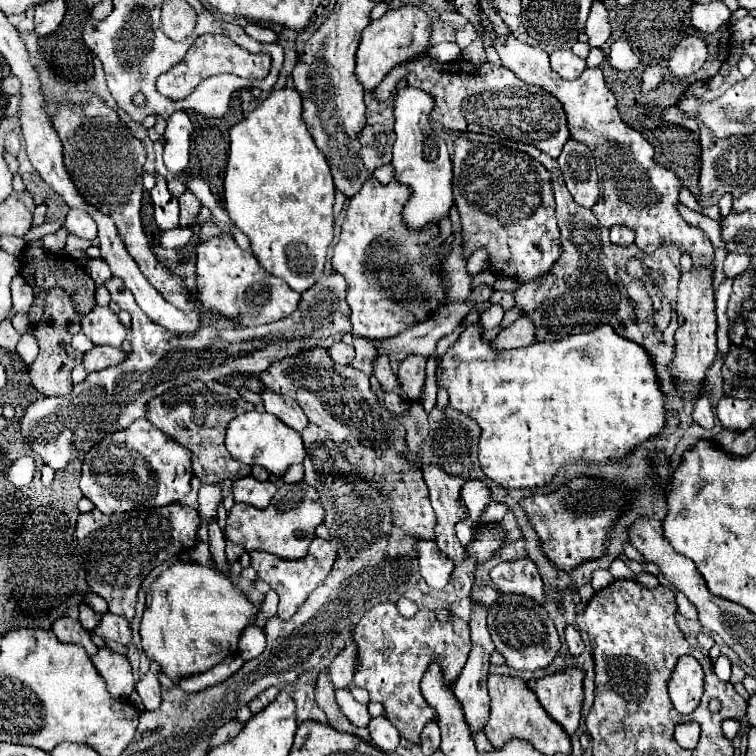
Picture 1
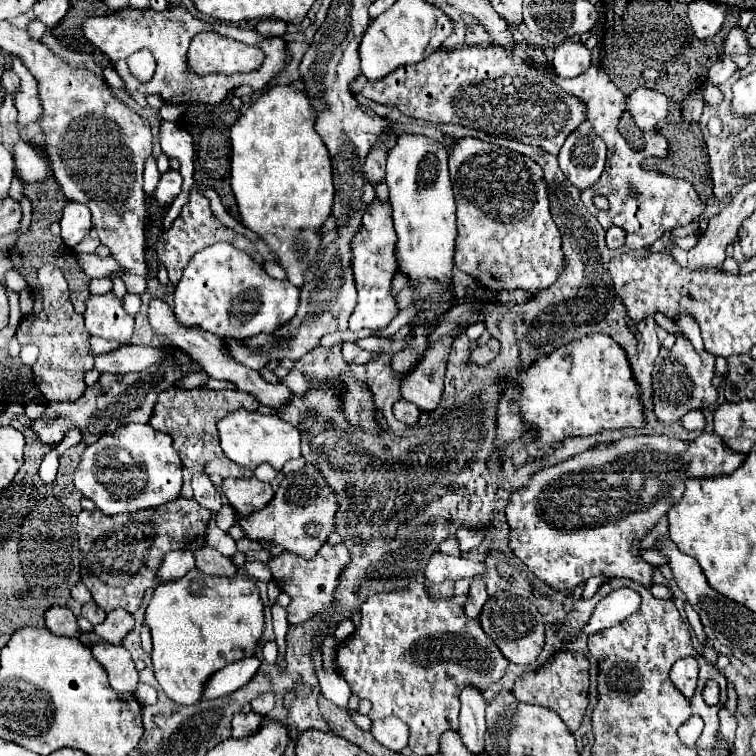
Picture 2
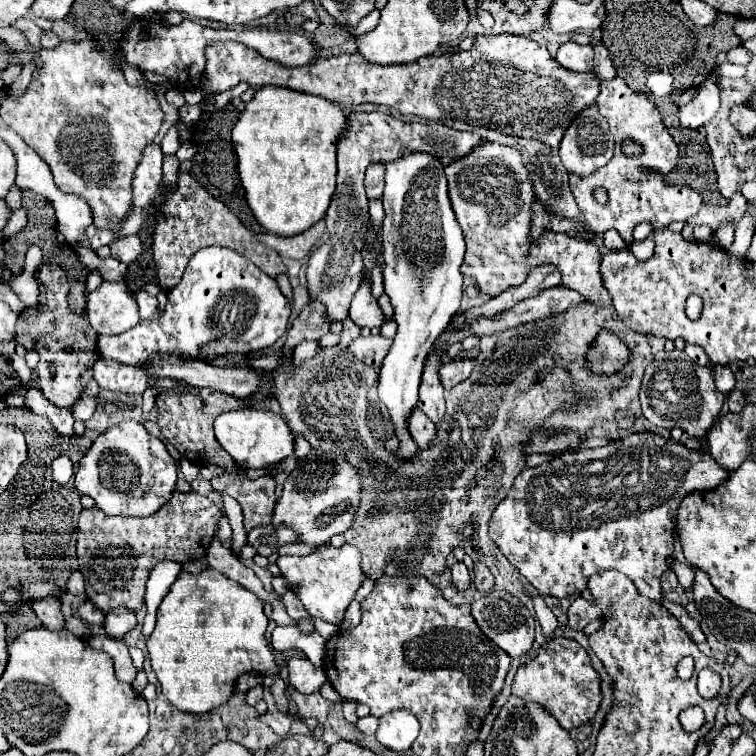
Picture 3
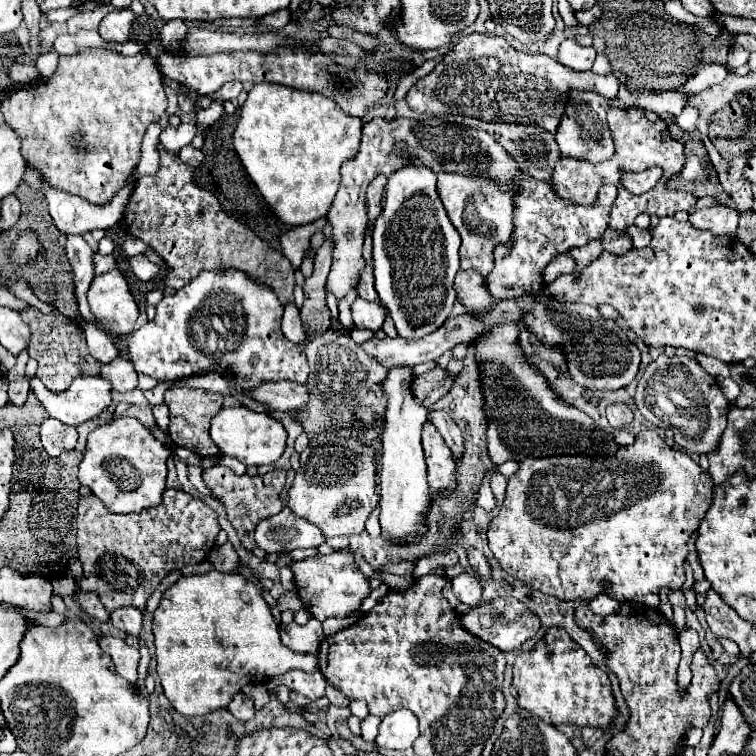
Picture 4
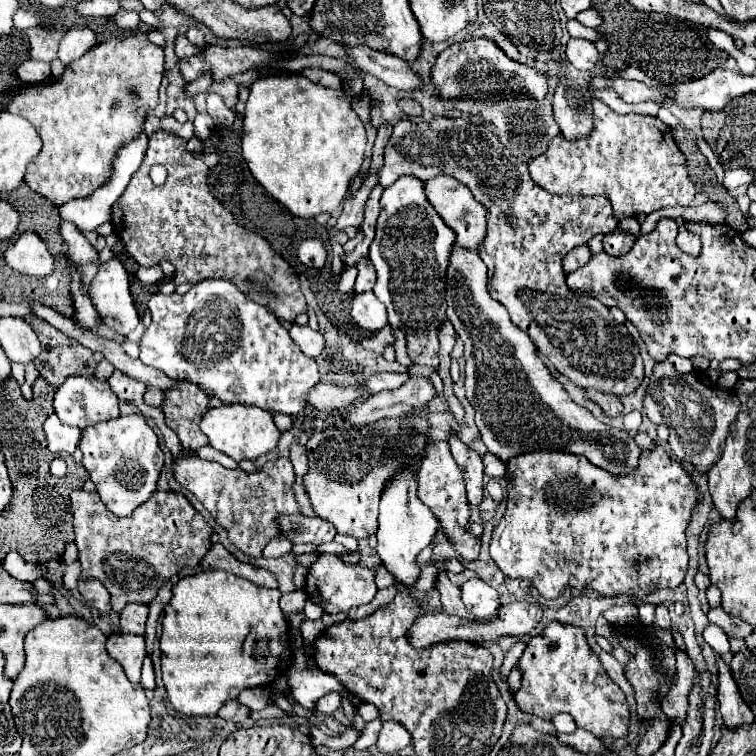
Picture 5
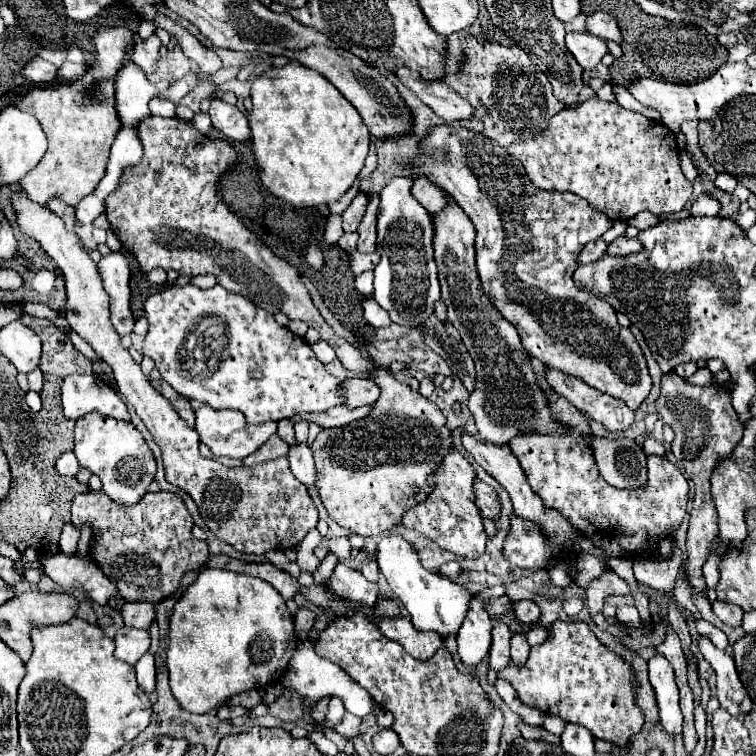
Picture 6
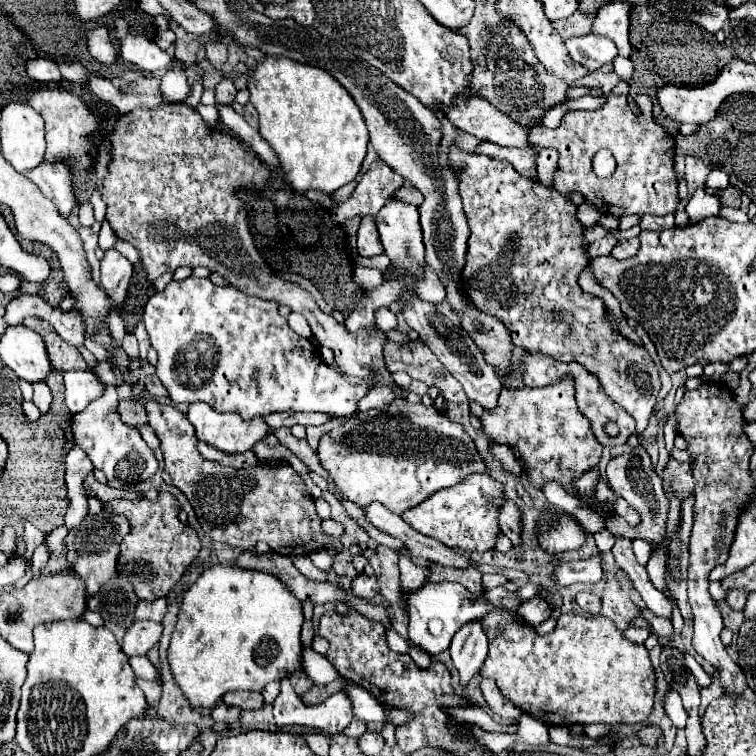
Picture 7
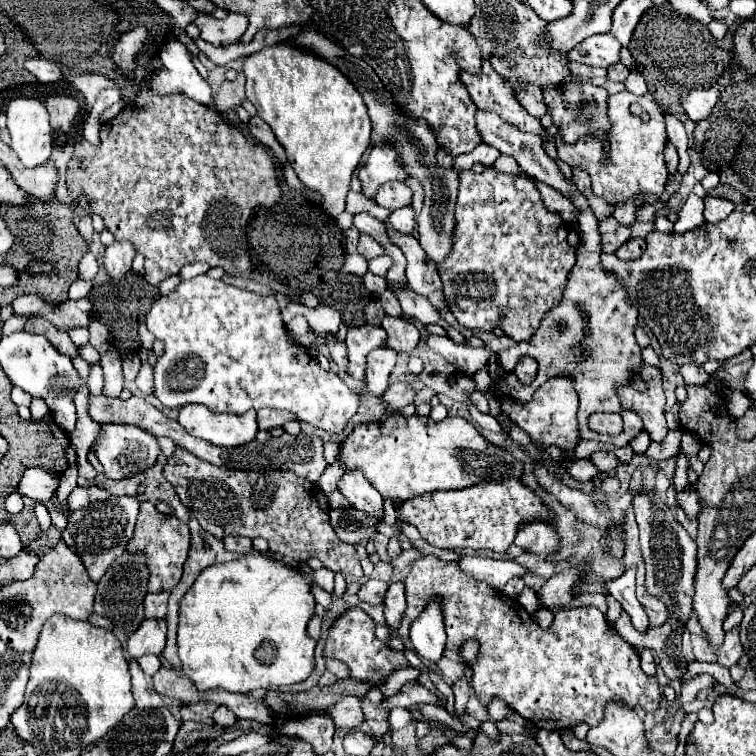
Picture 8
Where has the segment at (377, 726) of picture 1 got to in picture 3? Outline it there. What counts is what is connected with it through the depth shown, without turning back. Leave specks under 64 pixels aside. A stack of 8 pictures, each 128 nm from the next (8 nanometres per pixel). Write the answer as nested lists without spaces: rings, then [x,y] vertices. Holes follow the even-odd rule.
[[[394,710],[380,718],[376,740],[394,752],[406,752],[418,738],[418,730],[418,718],[410,710]]]

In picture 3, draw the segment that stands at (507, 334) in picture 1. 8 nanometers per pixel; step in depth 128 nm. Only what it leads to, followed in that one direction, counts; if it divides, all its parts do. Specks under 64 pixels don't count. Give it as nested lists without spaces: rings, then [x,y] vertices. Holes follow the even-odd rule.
[[[462,360],[462,362],[448,362],[448,364],[442,364],[442,368],[438,370],[438,376],[440,376],[440,382],[446,390],[450,390],[452,386],[460,384],[462,380],[466,380],[474,368],[476,360]]]

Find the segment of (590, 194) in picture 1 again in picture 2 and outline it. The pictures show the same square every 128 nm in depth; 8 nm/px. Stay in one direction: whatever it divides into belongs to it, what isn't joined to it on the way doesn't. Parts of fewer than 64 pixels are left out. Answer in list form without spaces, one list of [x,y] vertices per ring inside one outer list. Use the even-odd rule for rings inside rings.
[[[582,122],[564,142],[558,154],[560,168],[566,178],[578,188],[590,188],[604,170],[606,144],[594,132],[590,122]]]

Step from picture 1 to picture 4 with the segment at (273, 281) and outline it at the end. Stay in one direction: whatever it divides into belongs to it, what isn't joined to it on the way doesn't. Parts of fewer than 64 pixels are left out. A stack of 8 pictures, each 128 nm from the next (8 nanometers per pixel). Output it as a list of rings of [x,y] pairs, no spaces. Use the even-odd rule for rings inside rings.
[[[202,272],[190,284],[180,288],[172,296],[164,296],[156,304],[156,316],[144,328],[126,336],[132,364],[138,372],[152,376],[158,382],[178,380],[184,376],[198,374],[202,370],[212,370],[220,366],[224,374],[232,376],[242,390],[254,390],[262,382],[306,382],[308,380],[308,360],[302,350],[292,344],[280,330],[282,322],[282,304],[270,292],[270,288],[262,288],[262,284],[254,284],[244,272]]]

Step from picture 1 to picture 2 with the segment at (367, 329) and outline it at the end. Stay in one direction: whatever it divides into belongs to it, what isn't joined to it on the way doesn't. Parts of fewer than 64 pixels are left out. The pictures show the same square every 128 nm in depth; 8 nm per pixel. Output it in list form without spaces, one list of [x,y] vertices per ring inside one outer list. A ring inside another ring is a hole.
[[[374,200],[368,206],[368,212],[364,212],[362,230],[352,240],[352,272],[358,288],[358,304],[350,316],[350,330],[382,330],[386,328],[392,318],[398,314],[396,300],[390,294],[390,282],[396,272],[396,260],[394,260],[394,226],[390,220],[390,204],[380,204]]]

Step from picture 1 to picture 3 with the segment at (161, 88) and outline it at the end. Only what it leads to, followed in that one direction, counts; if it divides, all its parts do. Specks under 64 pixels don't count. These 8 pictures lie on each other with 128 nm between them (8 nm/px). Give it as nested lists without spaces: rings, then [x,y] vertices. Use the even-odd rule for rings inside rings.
[[[478,34],[468,52],[424,56],[410,64],[376,64],[364,60],[360,54],[340,54],[318,58],[318,62],[298,68],[286,68],[280,62],[266,60],[238,42],[212,44],[206,50],[202,82],[206,94],[230,90],[240,82],[248,82],[250,86],[274,84],[322,96],[338,102],[346,112],[360,104],[382,104],[418,118],[442,120],[448,116],[474,126],[494,128],[502,134],[536,138],[552,148],[558,148],[570,120],[586,104],[592,104],[600,92],[600,82],[592,72],[570,72],[542,44],[512,34]]]

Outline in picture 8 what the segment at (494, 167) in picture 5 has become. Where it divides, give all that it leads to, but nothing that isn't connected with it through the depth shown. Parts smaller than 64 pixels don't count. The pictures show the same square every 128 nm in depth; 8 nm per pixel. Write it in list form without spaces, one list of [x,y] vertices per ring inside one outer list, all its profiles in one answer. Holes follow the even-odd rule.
[[[486,168],[482,174],[476,174],[476,172],[462,172],[460,174],[460,186],[458,186],[458,200],[456,200],[456,208],[454,208],[454,246],[452,246],[452,252],[450,256],[436,266],[438,274],[440,274],[440,280],[442,280],[442,292],[444,292],[444,298],[446,298],[446,304],[448,308],[452,310],[454,318],[458,320],[458,324],[462,328],[468,328],[468,330],[478,330],[478,332],[490,332],[492,328],[502,328],[512,340],[516,342],[522,342],[522,340],[530,340],[530,336],[534,334],[534,328],[538,328],[542,316],[554,306],[558,304],[558,296],[562,294],[562,288],[566,286],[566,272],[570,272],[570,264],[574,264],[574,248],[568,246],[566,242],[566,234],[568,234],[568,226],[562,222],[562,218],[556,214],[556,212],[550,212],[544,208],[542,200],[540,200],[540,194],[538,194],[538,188],[536,188],[536,182],[524,174],[502,174],[494,168]],[[642,366],[642,372],[630,382],[630,386],[620,388],[618,396],[624,408],[634,410],[644,420],[644,430],[654,442],[662,442],[668,434],[668,424],[664,416],[664,388],[662,372],[654,366]]]

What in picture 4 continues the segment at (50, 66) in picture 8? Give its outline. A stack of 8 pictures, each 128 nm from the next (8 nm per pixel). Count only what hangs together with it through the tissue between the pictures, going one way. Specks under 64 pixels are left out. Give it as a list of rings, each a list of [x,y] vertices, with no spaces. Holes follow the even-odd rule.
[[[14,64],[10,68],[10,78],[18,84],[28,84],[38,78],[38,68],[34,64]]]

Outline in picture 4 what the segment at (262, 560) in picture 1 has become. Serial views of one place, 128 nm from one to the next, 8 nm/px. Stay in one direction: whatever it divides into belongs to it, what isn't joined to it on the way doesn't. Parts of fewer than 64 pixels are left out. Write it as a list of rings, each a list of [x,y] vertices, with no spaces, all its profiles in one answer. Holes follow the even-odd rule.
[[[334,552],[328,556],[318,554],[314,558],[294,562],[292,572],[294,572],[294,582],[298,588],[298,596],[304,602],[304,608],[320,622],[324,622],[330,616],[346,618],[348,614],[356,612],[362,606],[364,598],[368,598],[372,592],[370,578],[360,572],[352,554],[348,552]]]

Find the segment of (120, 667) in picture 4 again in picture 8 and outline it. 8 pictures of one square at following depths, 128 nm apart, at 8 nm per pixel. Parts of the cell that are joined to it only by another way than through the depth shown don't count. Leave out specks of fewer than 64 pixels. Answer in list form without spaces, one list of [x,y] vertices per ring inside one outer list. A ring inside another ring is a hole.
[[[144,620],[140,628],[128,638],[128,654],[162,654],[166,646],[166,620]]]

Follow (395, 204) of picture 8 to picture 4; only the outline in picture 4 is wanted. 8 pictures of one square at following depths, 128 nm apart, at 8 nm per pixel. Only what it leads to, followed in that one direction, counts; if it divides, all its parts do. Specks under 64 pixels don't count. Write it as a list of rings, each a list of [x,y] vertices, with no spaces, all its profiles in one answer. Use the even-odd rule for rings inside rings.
[[[438,174],[438,196],[450,216],[450,222],[462,238],[460,268],[476,268],[484,278],[490,274],[492,248],[500,242],[510,242],[512,234],[512,196],[510,186],[496,186],[492,180],[474,180],[458,174]]]

